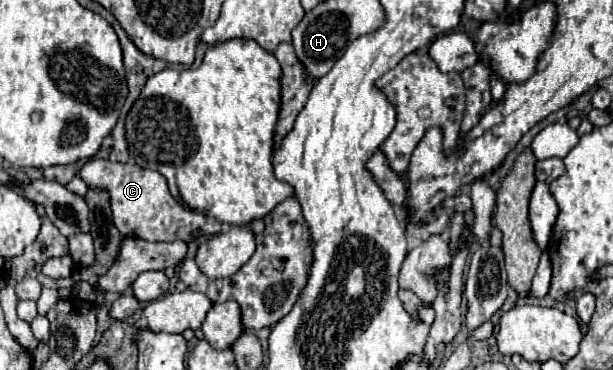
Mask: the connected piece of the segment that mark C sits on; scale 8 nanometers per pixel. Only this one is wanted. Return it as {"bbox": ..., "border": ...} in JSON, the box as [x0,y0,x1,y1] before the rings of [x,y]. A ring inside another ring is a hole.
{"bbox":[79,159,221,241],"border":[[[89,159],[81,169],[79,177],[89,187],[103,187],[111,195],[113,223],[125,237],[139,237],[147,241],[191,241],[191,233],[201,229],[205,235],[215,235],[221,231],[221,223],[205,213],[195,213],[169,193],[165,177],[153,169],[141,169],[135,163],[119,163],[109,159]]]}

